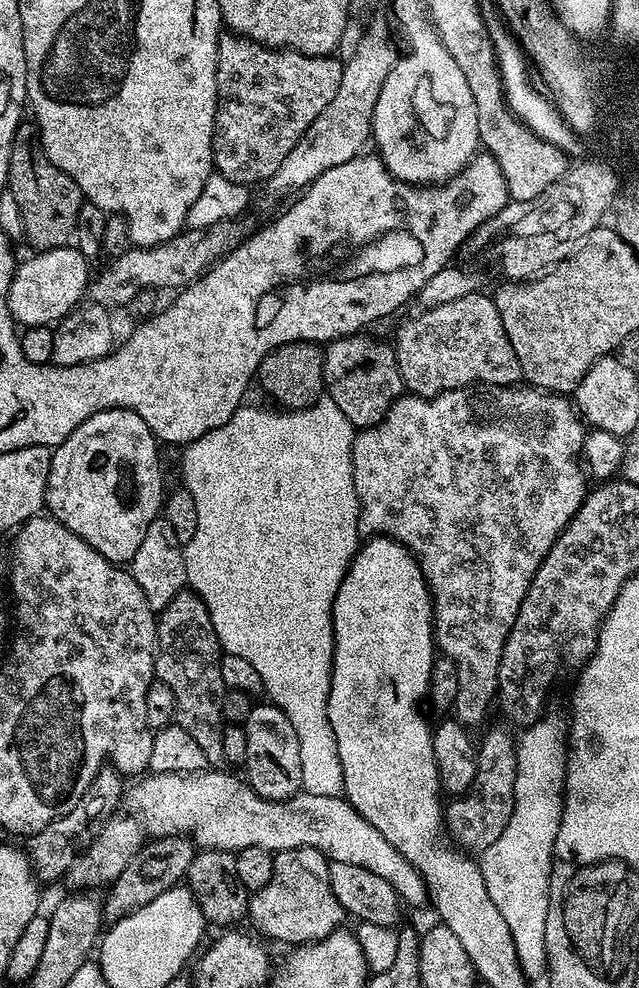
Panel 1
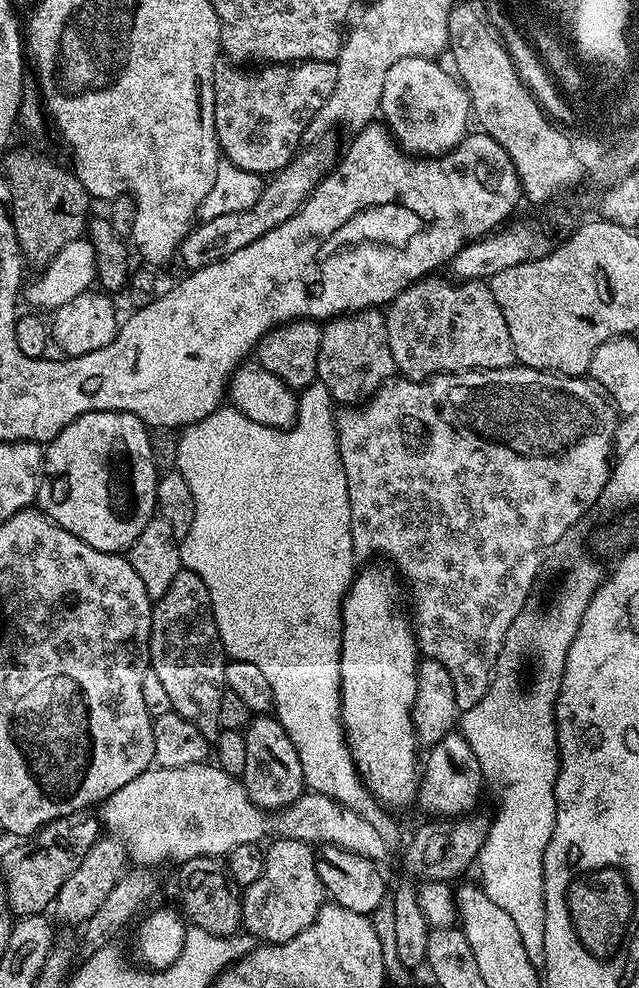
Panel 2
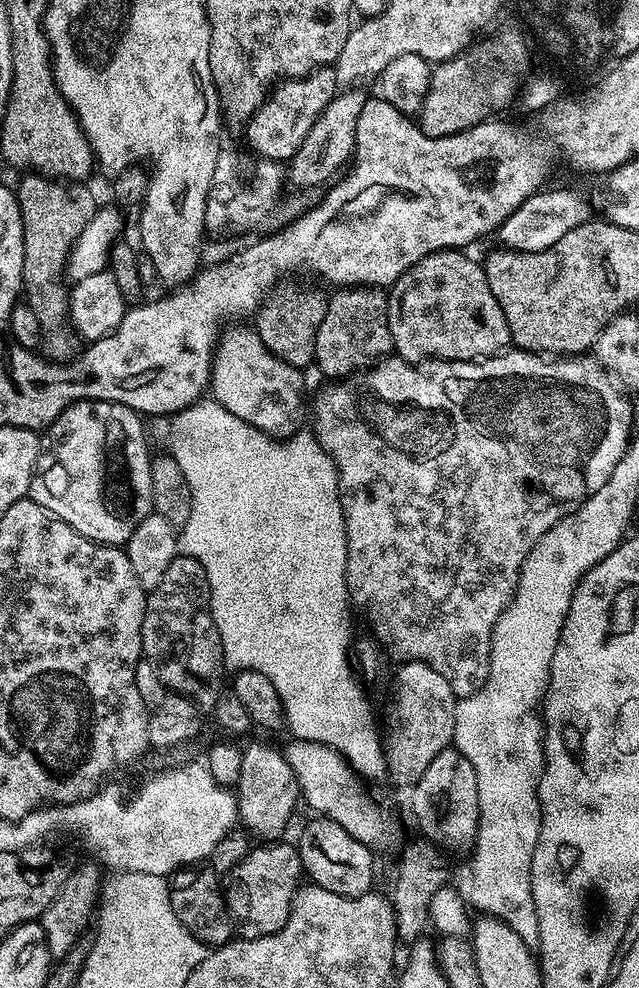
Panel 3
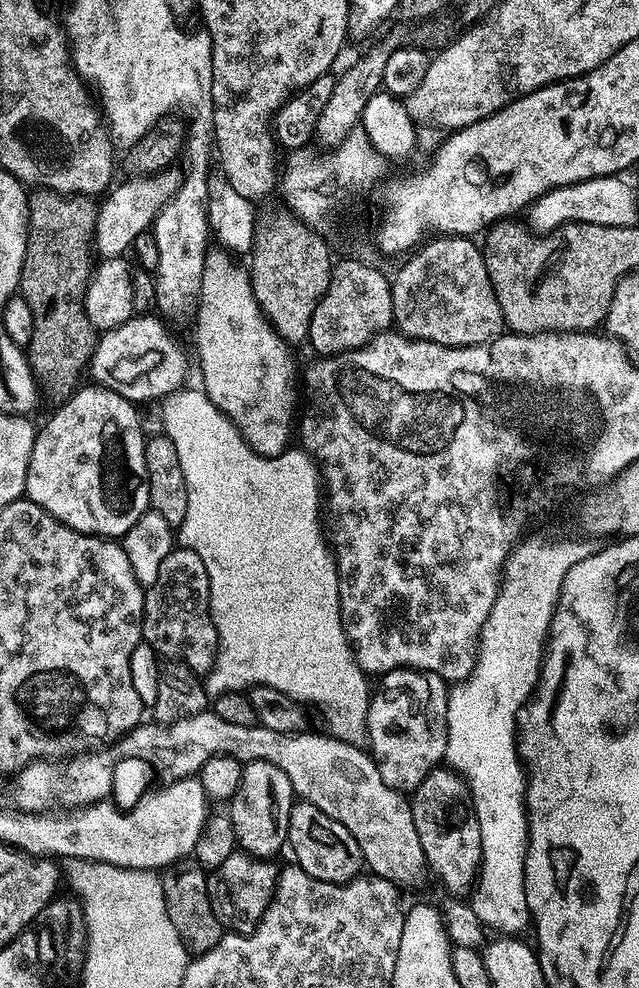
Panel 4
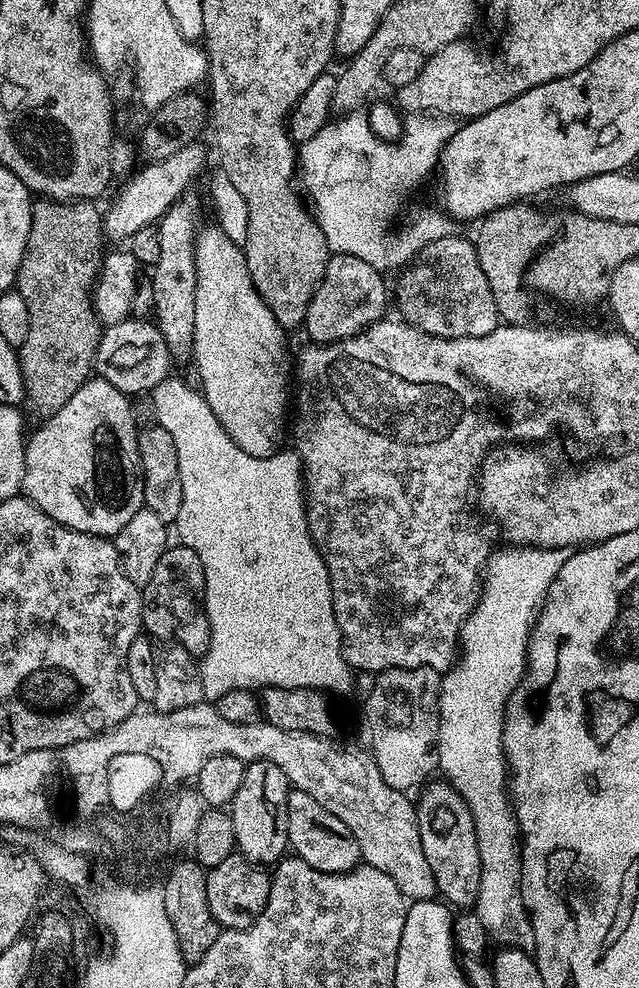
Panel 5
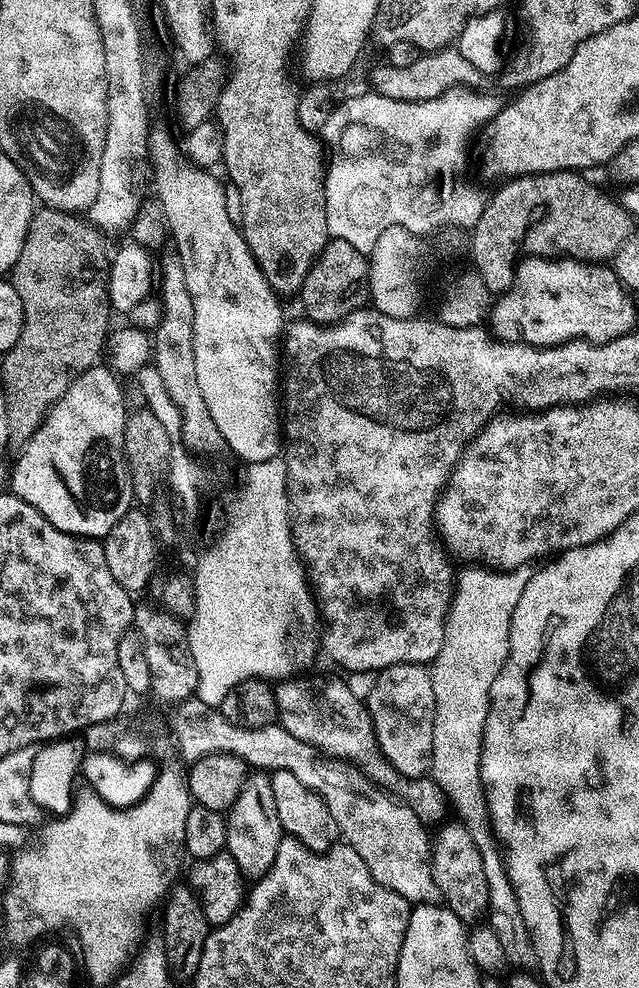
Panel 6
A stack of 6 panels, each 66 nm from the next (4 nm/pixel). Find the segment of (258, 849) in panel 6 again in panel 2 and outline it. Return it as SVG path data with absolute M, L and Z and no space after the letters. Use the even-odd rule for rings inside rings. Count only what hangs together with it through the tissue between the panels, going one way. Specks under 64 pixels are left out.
M256 714L243 733L246 738L246 770L242 783L248 797L265 810L279 810L293 804L305 791L304 775L298 750L294 750L294 742L290 742L284 727L276 721L275 715Z

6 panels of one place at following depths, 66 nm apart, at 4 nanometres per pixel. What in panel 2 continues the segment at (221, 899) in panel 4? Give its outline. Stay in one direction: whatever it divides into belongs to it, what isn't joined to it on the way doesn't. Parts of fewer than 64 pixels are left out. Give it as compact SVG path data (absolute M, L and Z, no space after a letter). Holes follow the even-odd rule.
M276 838L271 842L273 844L269 848L263 849L262 874L256 882L243 889L240 901L244 915L242 928L247 935L254 936L257 941L265 944L285 944L290 942L290 938L294 938L302 930L306 930L306 926L310 926L310 922L314 922L318 910L323 908L326 903L326 893L318 878L318 866L316 865L318 856L313 845L301 840L283 838Z

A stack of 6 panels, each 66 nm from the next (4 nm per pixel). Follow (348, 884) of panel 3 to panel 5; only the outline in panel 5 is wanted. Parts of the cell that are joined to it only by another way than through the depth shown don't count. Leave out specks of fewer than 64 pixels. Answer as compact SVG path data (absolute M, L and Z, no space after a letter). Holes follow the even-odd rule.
M289 791L288 843L295 855L305 860L314 870L326 874L351 872L361 863L358 842L350 834L346 822L342 822L342 818L330 814L330 810L326 810L326 806L322 806L305 792Z

